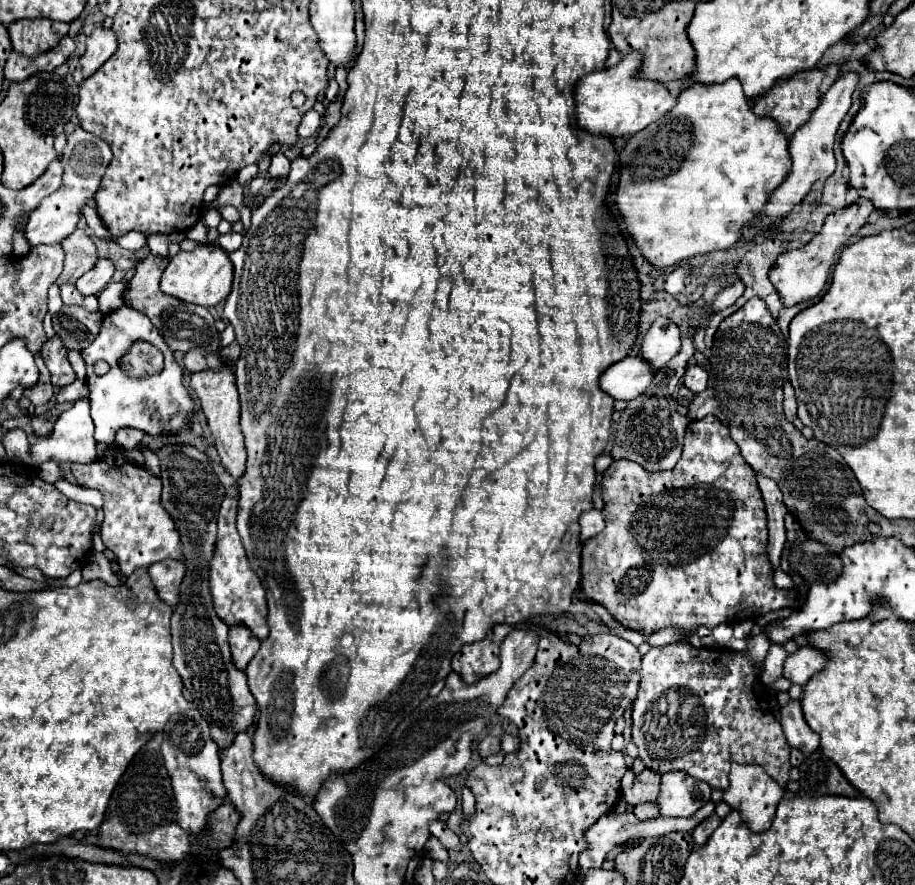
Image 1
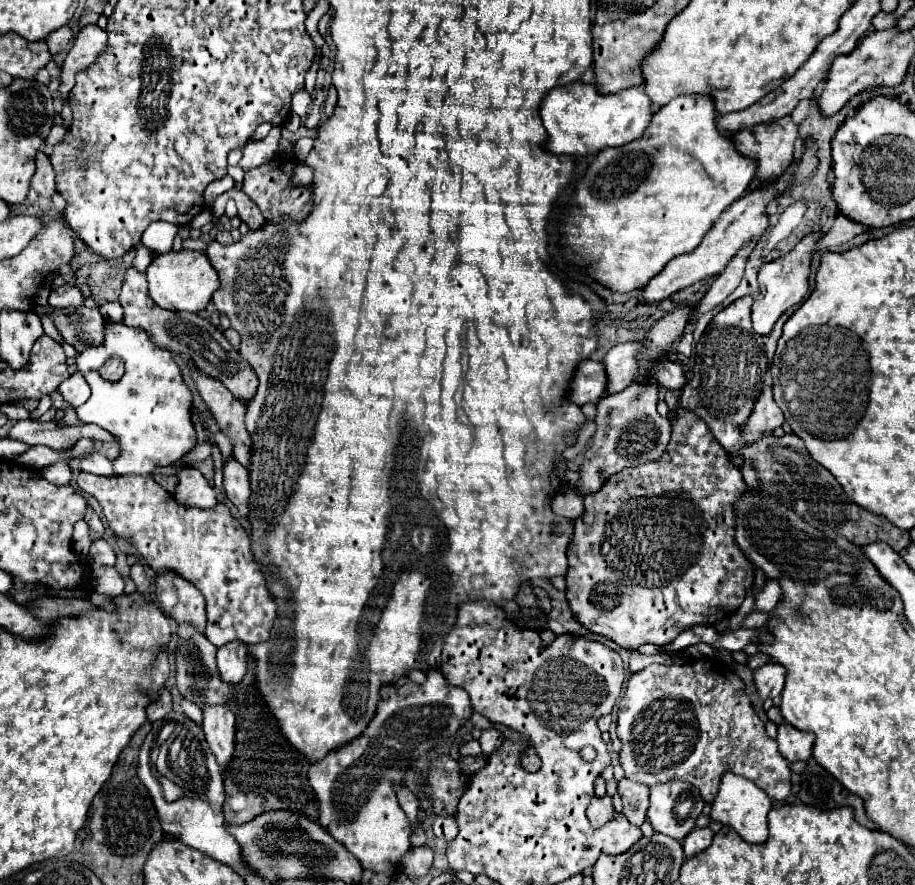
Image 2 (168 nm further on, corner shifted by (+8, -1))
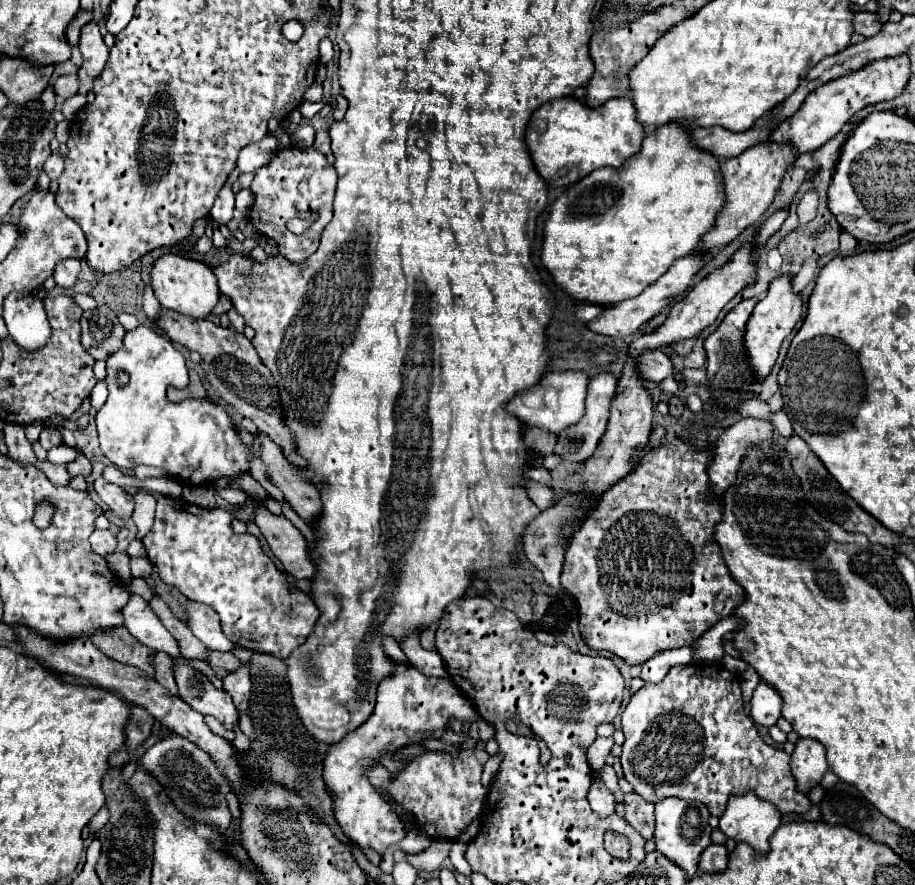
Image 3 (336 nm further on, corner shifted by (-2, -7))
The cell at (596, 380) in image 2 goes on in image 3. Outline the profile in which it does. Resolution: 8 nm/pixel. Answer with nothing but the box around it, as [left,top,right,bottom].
[507,370,589,434]

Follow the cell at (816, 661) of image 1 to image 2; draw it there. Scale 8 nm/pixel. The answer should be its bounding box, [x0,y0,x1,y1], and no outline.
[753,662,785,700]

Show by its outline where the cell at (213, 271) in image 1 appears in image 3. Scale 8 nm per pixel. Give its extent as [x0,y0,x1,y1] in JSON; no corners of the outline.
[151,254,219,318]

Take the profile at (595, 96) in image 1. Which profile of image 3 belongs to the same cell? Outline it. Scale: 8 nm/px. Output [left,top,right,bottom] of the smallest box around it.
[525,98,645,184]

